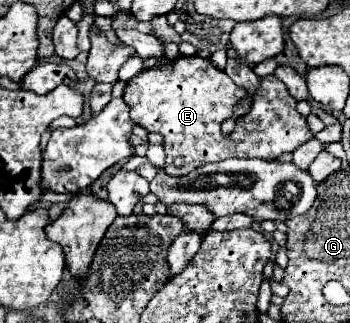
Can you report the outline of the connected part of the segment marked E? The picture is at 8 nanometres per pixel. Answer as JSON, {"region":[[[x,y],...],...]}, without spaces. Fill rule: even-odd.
{"region":[[[178,57],[160,67],[148,67],[126,83],[124,101],[130,107],[130,117],[146,131],[160,133],[164,137],[162,147],[166,151],[166,175],[182,177],[200,165],[224,161],[228,157],[240,159],[278,159],[286,151],[294,151],[314,135],[308,129],[306,117],[296,111],[296,101],[290,97],[286,85],[268,75],[254,91],[254,103],[248,115],[236,121],[236,129],[230,137],[222,133],[222,123],[232,117],[232,109],[246,95],[246,89],[238,87],[224,71],[216,69],[210,59]]]}

